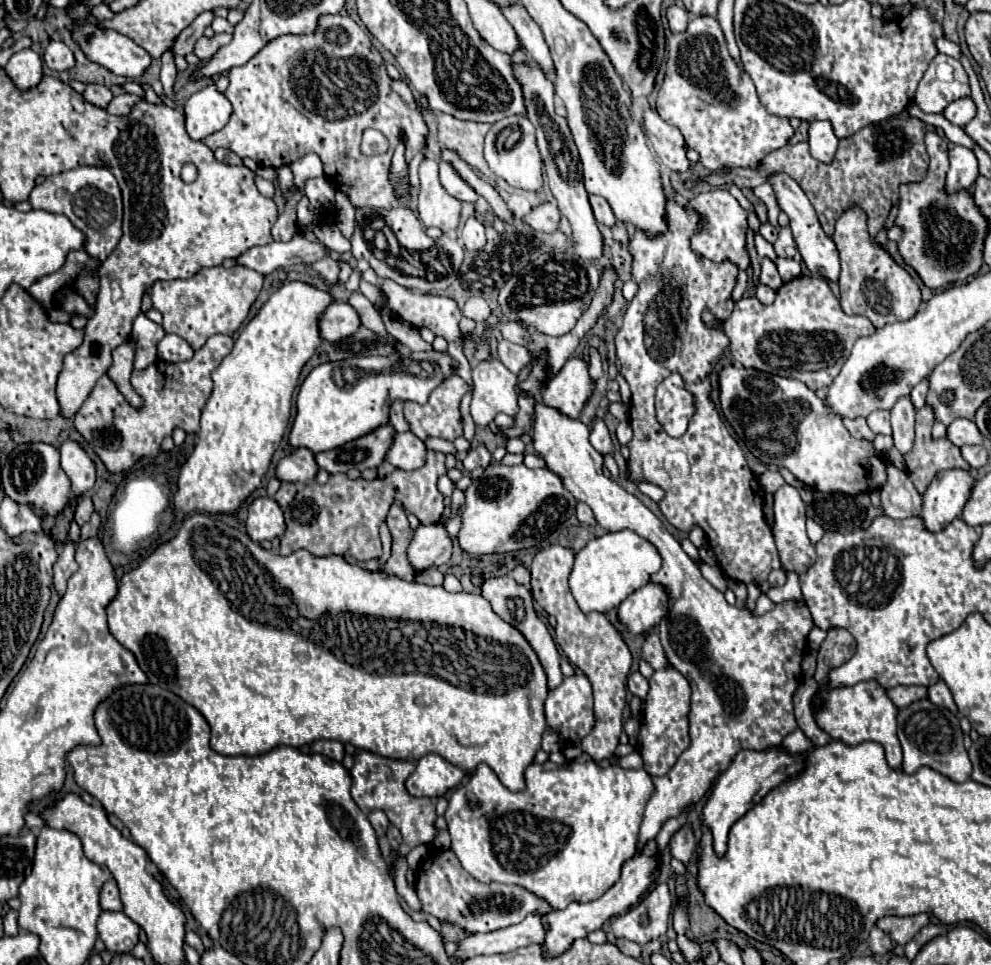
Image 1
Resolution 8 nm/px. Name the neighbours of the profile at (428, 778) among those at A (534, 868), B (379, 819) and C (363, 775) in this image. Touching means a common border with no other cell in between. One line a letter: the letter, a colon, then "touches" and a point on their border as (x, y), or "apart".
A: touches (461, 783)
B: apart
C: touches (409, 792)

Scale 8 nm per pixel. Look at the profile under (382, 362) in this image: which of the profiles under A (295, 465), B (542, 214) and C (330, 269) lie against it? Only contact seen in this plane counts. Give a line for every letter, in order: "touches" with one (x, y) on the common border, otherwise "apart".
A: touches (305, 447)
B: apart
C: apart

